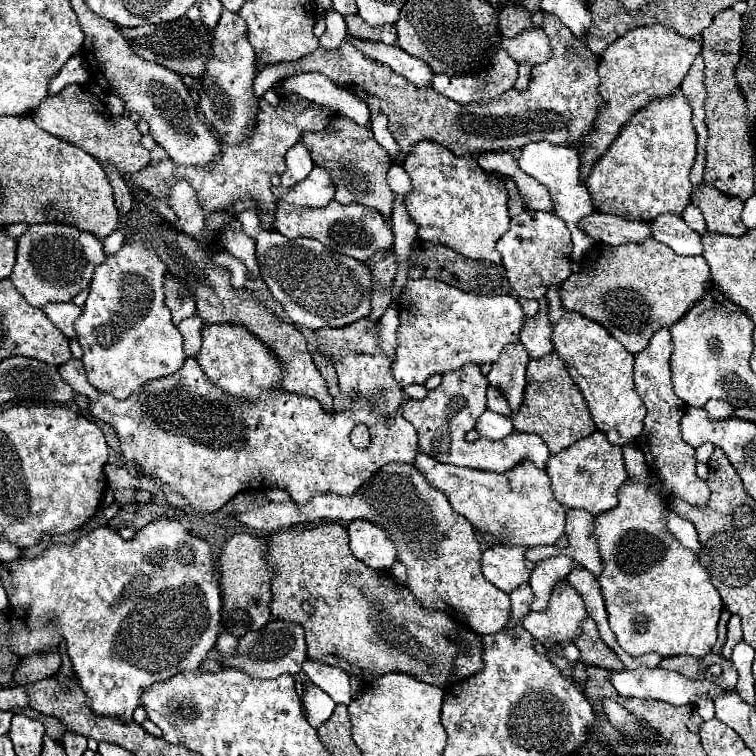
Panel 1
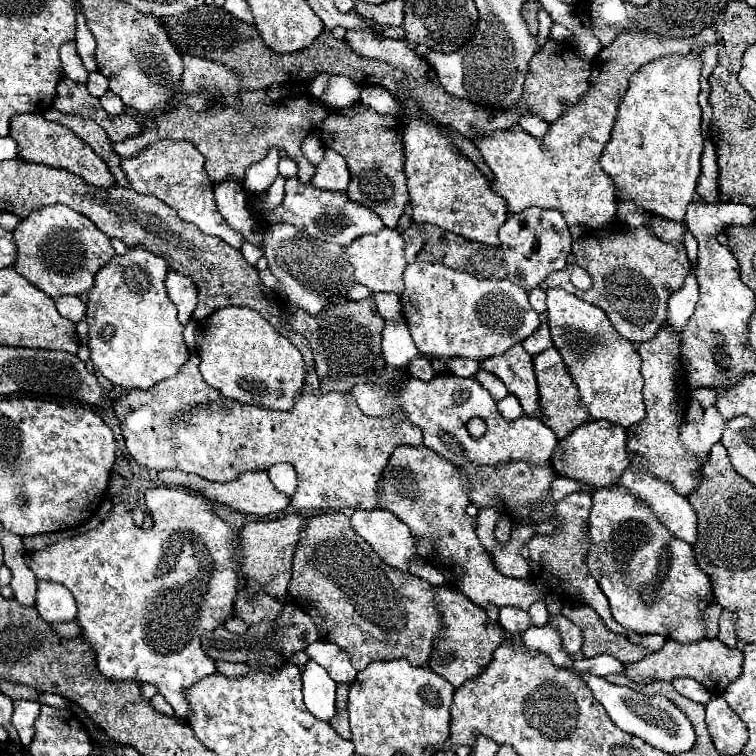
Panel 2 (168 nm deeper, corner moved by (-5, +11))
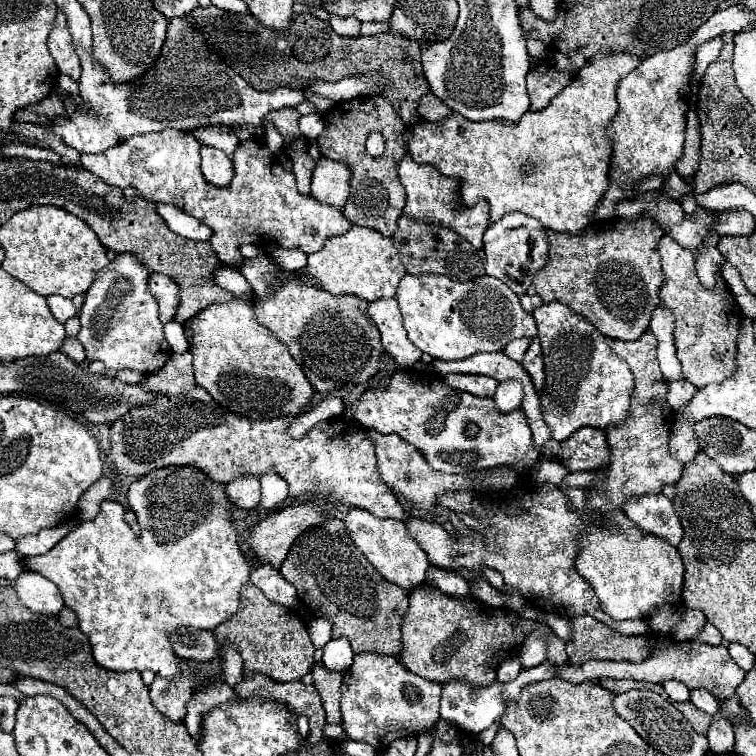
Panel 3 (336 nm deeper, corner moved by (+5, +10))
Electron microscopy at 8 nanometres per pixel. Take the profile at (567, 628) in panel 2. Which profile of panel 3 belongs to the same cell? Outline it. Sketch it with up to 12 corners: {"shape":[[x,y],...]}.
{"shape":[[530,638],[522,644],[522,668],[546,660],[546,642]]}

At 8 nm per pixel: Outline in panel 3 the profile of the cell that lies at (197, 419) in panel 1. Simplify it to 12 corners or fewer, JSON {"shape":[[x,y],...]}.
{"shape":[[194,388],[110,426],[120,474],[274,470],[290,496],[406,512],[344,416],[302,440]]}

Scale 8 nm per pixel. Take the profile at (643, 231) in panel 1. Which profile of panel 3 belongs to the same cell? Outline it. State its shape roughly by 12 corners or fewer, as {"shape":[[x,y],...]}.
{"shape":[[658,244],[660,308],[674,314],[682,374],[694,386],[736,370],[742,310],[722,274],[696,254]]}

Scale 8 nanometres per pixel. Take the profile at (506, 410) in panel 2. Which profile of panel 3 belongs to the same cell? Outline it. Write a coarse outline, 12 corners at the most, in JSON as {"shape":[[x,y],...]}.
{"shape":[[516,378],[500,382],[494,394],[498,410],[522,404],[522,384]]}

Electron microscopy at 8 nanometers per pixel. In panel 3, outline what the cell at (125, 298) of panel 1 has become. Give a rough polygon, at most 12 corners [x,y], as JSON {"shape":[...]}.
{"shape":[[118,254],[80,310],[88,360],[154,374],[170,358],[150,272]]}

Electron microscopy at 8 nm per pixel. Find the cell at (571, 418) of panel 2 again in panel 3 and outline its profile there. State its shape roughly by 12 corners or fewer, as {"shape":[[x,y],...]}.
{"shape":[[532,338],[522,366],[530,374],[536,392],[544,386],[542,348]]}

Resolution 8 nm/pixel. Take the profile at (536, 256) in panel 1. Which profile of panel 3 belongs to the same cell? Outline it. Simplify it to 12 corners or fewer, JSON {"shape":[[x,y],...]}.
{"shape":[[522,212],[492,222],[486,274],[518,296],[548,258],[546,228]]}

